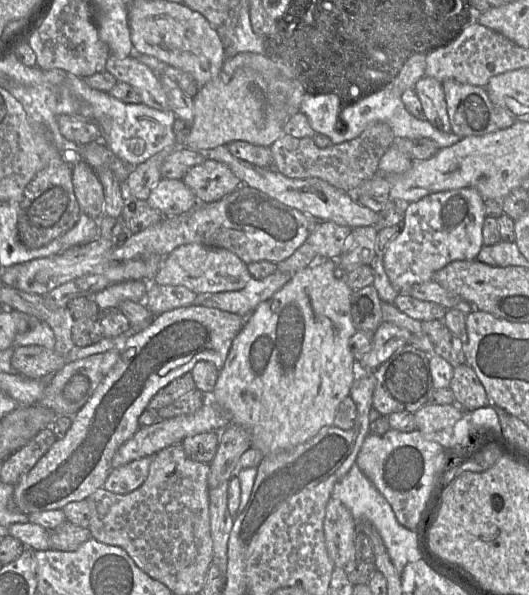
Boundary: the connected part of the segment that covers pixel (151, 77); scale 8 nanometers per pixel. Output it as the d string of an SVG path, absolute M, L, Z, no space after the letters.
M110 54L105 70L112 74L118 82L133 87L141 96L142 104L159 111L170 111L158 74L136 58L129 56L120 59Z

